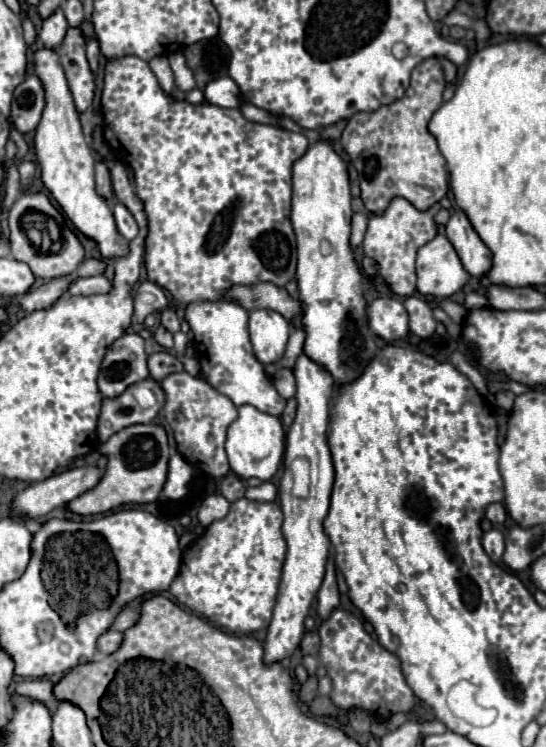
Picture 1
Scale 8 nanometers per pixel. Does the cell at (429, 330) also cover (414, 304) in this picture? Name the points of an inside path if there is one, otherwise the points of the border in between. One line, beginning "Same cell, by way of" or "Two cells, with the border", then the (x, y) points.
Same cell, by way of (422, 307)

